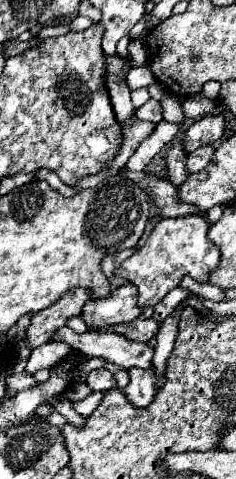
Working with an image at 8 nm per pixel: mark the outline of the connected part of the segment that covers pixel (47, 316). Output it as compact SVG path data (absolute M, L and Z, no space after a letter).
M75 288L63 294L53 306L41 310L31 318L31 324L25 334L25 344L29 350L45 344L57 328L63 328L71 316L81 314L85 302L89 300L89 290Z

